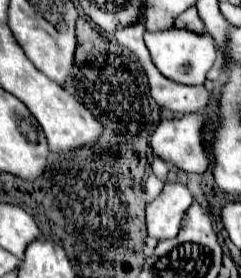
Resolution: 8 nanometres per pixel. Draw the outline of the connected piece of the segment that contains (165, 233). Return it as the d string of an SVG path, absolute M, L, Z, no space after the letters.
M165 182L161 196L147 206L147 234L157 240L175 238L191 202L191 192L183 184Z

